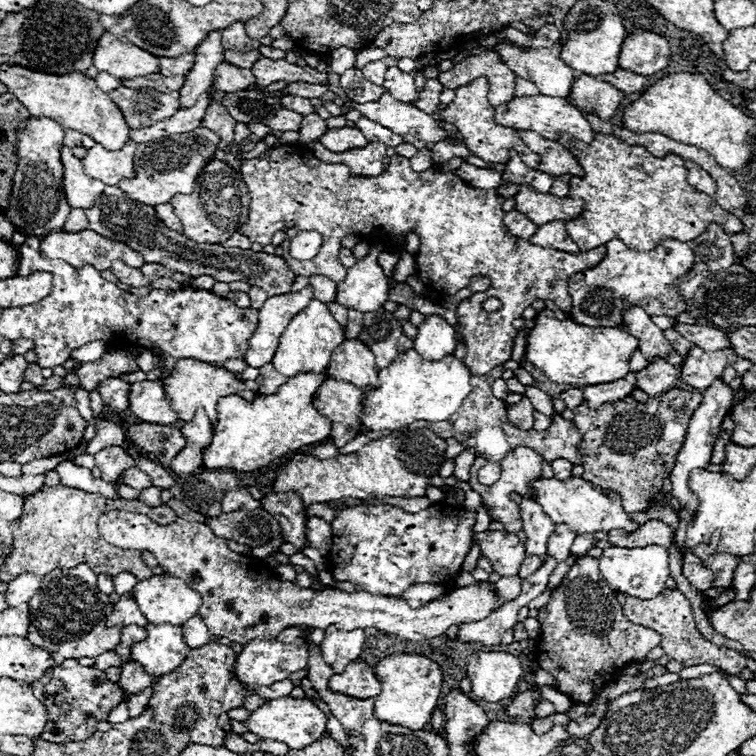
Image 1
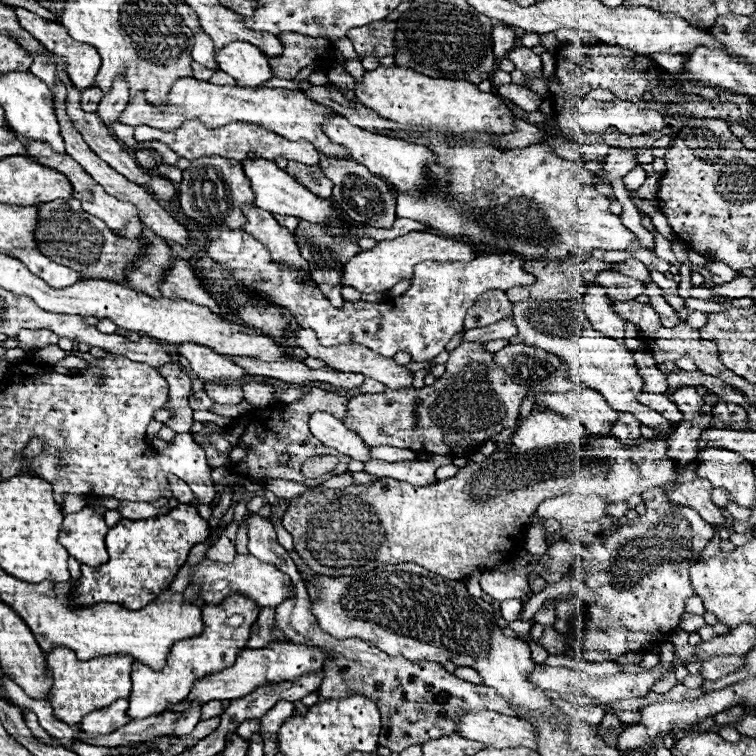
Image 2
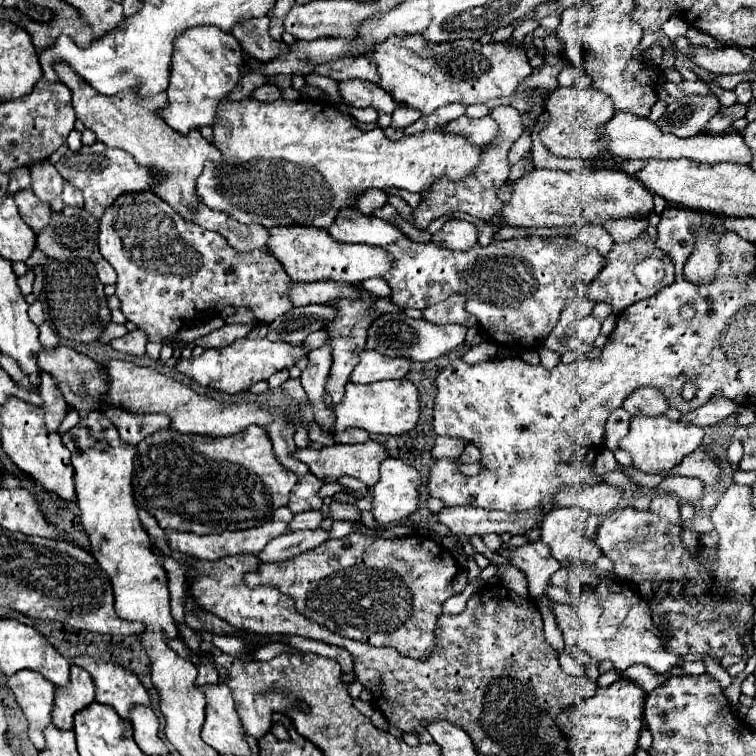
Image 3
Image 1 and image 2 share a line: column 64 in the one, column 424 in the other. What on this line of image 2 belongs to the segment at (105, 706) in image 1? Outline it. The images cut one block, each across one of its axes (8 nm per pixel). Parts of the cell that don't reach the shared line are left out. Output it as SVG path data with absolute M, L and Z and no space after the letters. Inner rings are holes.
M246 512L246 528L248 528L248 552L260 558L266 564L274 564L278 570L290 576L292 586L296 588L296 596L276 606L276 628L284 632L290 642L302 646L322 648L328 654L328 664L324 664L326 676L318 694L326 700L340 700L342 696L364 696L378 704L382 716L382 732L380 746L386 746L394 752L402 752L412 744L424 744L428 740L436 740L456 732L456 720L452 714L478 712L478 710L494 710L504 716L520 716L520 708L512 708L508 700L496 696L494 688L468 684L450 672L446 672L440 664L428 664L428 660L406 660L404 656L386 656L384 652L372 648L366 640L336 640L328 636L322 628L318 628L316 616L312 616L310 598L306 594L306 586L296 570L288 552L278 544L276 530L270 520L260 518L258 512Z

